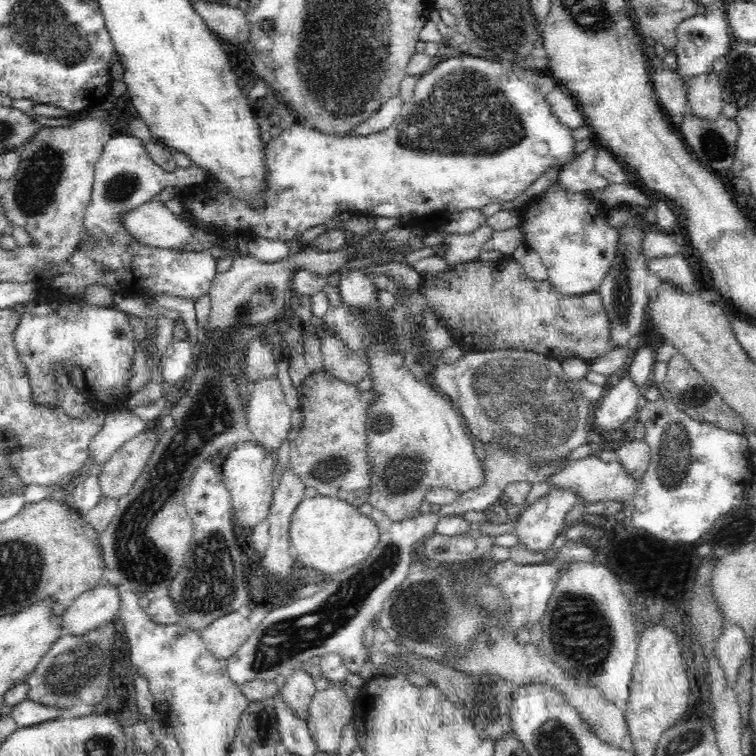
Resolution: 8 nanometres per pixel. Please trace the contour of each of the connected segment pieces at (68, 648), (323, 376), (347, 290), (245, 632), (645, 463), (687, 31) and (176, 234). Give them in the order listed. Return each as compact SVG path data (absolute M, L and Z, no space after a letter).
M113 620L82 636L62 634L26 678L30 685L27 700L63 709L104 700L110 685L112 644L119 642L119 636Z
M330 371L311 373L297 387L304 422L300 435L290 444L291 468L295 476L306 486L316 489L319 495L344 500L359 507L366 504L371 492L372 455L369 453L369 438L366 433L366 420L376 396L372 390L358 390L354 384L338 380Z
M360 269L346 272L340 276L338 288L342 300L352 308L375 309L382 307L376 298L376 286L373 277L366 275Z
M236 611L217 618L200 635L212 655L227 660L253 631L248 616Z
M635 439L632 442L622 443L615 450L617 460L623 470L632 479L639 481L647 472L651 460L651 449L644 440Z
M716 1L715 4L709 4L707 7L707 14L696 14L696 16L690 16L683 20L677 28L677 39L675 47L673 48L674 53L677 57L676 70L678 75L685 82L685 87L687 82L691 80L694 76L699 76L702 73L708 73L713 71L714 60L718 56L724 56L730 50L730 43L734 40L733 36L730 33L729 20L727 19L727 10L726 10L727 1Z
M154 200L126 215L125 227L144 245L176 251L192 240L197 225L170 212L162 201Z

